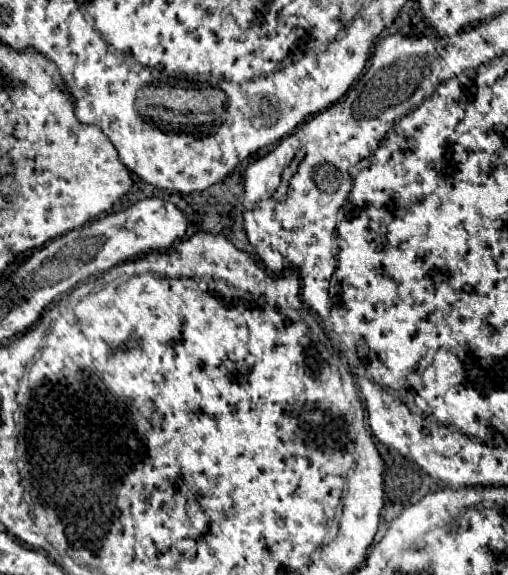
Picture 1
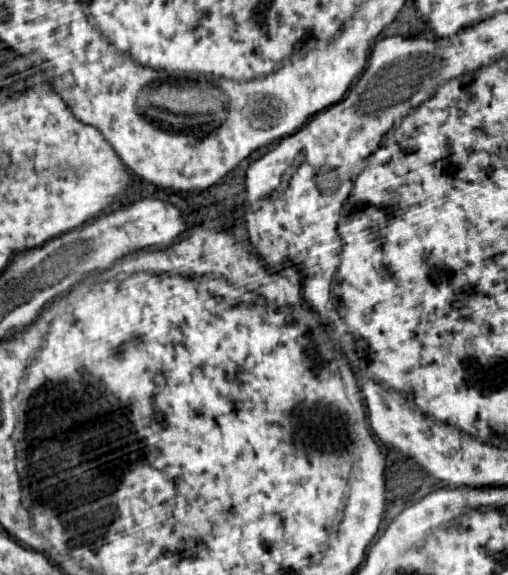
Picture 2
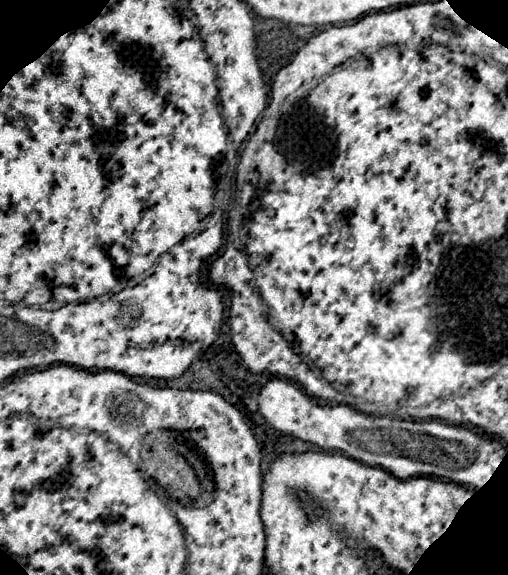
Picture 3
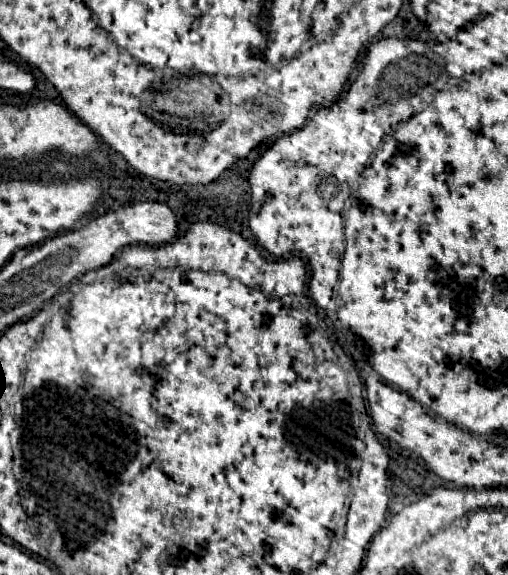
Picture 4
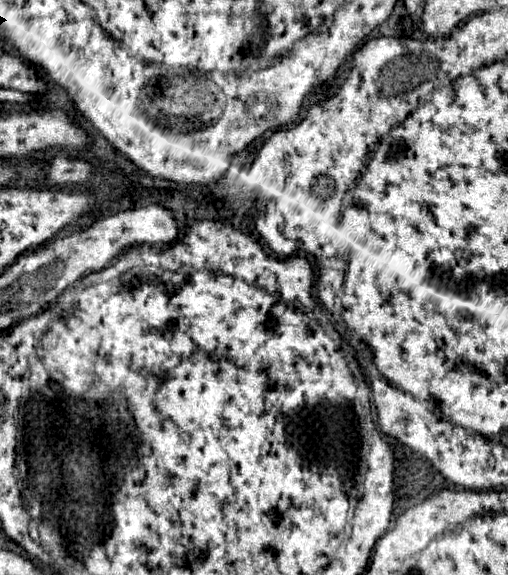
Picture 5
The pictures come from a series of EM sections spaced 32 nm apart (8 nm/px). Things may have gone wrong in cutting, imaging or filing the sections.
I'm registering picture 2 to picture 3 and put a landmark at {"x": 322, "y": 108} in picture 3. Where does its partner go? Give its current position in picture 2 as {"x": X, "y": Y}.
{"x": 329, "y": 464}

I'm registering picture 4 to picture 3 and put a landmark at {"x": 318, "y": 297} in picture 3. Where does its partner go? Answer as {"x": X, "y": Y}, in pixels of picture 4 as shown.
{"x": 201, "y": 325}

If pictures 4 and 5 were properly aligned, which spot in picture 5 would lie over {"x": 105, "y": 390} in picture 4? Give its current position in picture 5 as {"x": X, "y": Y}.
{"x": 109, "y": 392}

